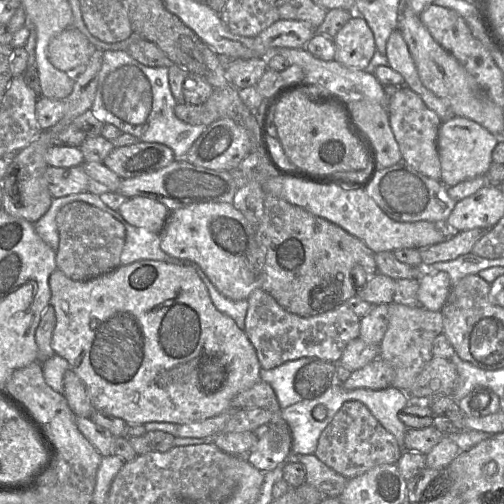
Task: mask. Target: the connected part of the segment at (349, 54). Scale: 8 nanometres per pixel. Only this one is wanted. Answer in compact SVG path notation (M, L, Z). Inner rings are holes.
M358 14L353 15L333 41L335 60L350 69L365 70L377 51L373 31Z

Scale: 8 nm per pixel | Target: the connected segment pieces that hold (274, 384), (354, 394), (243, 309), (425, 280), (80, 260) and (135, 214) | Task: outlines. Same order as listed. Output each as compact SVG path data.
M303 357L297 360L287 361L273 369L261 370L261 380L271 386L281 409L303 400L294 389L295 375L298 369L314 359L317 358Z
M335 382L321 394L320 399L322 400L333 387L339 388L340 398L350 398L349 401L358 401L365 405L378 422L395 437L398 445L404 450L404 438L408 428L399 419L398 414L411 401L405 391L393 386L380 390L365 388L346 390L342 383Z
M179 260L180 264L185 266L191 266L194 268L199 278L202 280L203 284L207 288L209 296L214 304L214 306L222 313L229 316L237 326L244 330L245 318L248 309L247 300L230 300L224 297L210 282L202 269L194 262Z
M424 272L419 280L418 302L427 310L441 312L451 288L450 277L446 272Z
M72 202L56 215L59 245L56 269L73 281L84 282L109 273L119 267L125 244L125 227L108 213L84 202Z
M147 197L128 198L117 211L131 226L160 234L171 211Z

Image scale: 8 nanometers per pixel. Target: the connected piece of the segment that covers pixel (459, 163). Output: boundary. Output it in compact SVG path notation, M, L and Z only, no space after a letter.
M455 116L443 121L438 131L438 154L441 163L441 181L452 187L465 180L486 175L492 165L492 151L499 137L468 118Z

